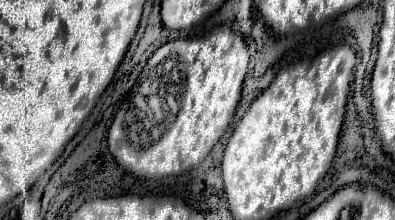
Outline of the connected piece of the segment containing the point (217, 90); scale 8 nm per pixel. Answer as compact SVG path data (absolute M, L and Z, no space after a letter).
M226 25L216 27L204 37L176 39L158 47L148 63L144 65L140 77L118 109L110 131L108 149L116 163L138 177L168 177L180 175L196 167L218 143L228 125L234 119L236 105L240 101L242 83L248 71L248 47L236 31Z

